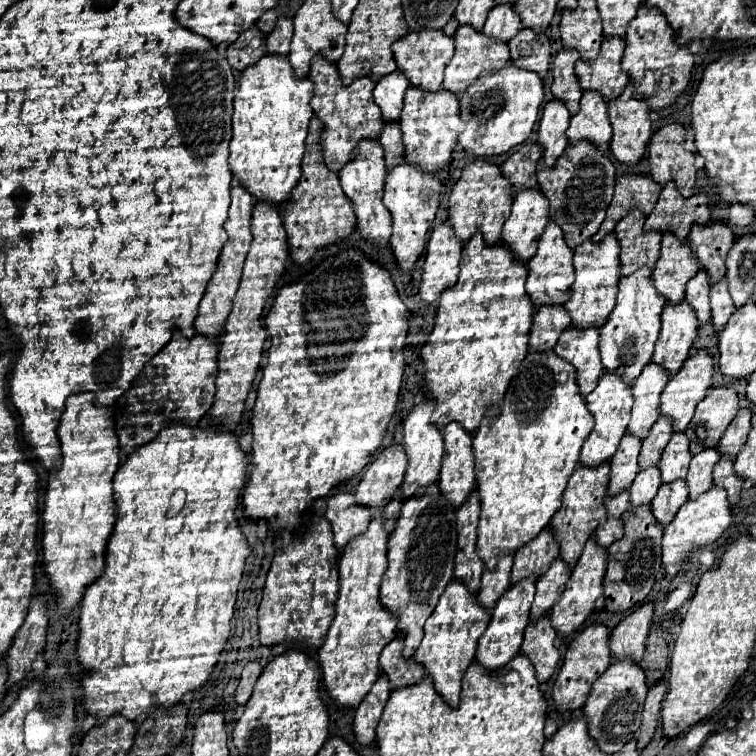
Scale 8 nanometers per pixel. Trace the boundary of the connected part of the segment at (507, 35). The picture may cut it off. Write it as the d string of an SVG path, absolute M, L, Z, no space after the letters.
M496 5L488 13L488 21L482 29L484 35L498 39L502 43L508 43L512 37L516 37L516 31L522 29L520 17L512 9L512 5Z

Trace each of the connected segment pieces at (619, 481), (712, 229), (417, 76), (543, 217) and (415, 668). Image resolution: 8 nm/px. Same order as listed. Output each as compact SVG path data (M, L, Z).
M624 435L622 443L616 451L616 455L610 459L610 483L608 483L608 495L618 495L620 491L626 491L634 477L638 475L638 451L640 451L640 439L634 435Z
M708 223L704 227L692 227L688 243L700 267L708 273L710 283L718 283L726 275L726 255L734 243L730 227L724 223Z
M418 31L418 33L408 33L404 39L396 41L392 45L392 53L398 69L408 77L412 87L420 87L424 91L436 93L440 91L444 79L444 67L454 55L454 41L446 37L442 31Z
M538 189L518 191L514 195L512 213L504 223L502 243L510 247L514 259L526 263L536 255L538 239L548 225L548 199Z
M398 635L392 643L388 643L380 655L380 669L384 675L388 675L392 687L390 691L396 691L400 687L410 687L416 685L424 679L426 669L422 665L416 665L416 661L406 661L402 657L402 635Z

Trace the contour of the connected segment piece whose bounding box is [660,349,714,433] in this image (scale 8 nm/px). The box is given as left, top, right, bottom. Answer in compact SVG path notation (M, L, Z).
M702 349L694 357L686 359L682 369L664 387L660 415L672 419L672 429L676 433L686 431L696 405L712 385L712 373L712 357Z

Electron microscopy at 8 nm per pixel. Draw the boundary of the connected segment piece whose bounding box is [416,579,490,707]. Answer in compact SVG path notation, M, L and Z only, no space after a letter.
M450 581L444 595L440 597L434 613L424 625L424 639L416 651L416 659L428 667L428 675L434 681L438 695L450 705L456 707L460 699L460 683L464 671L474 661L478 637L486 631L490 623L490 613L478 605L476 595L468 593L468 587L462 581Z

